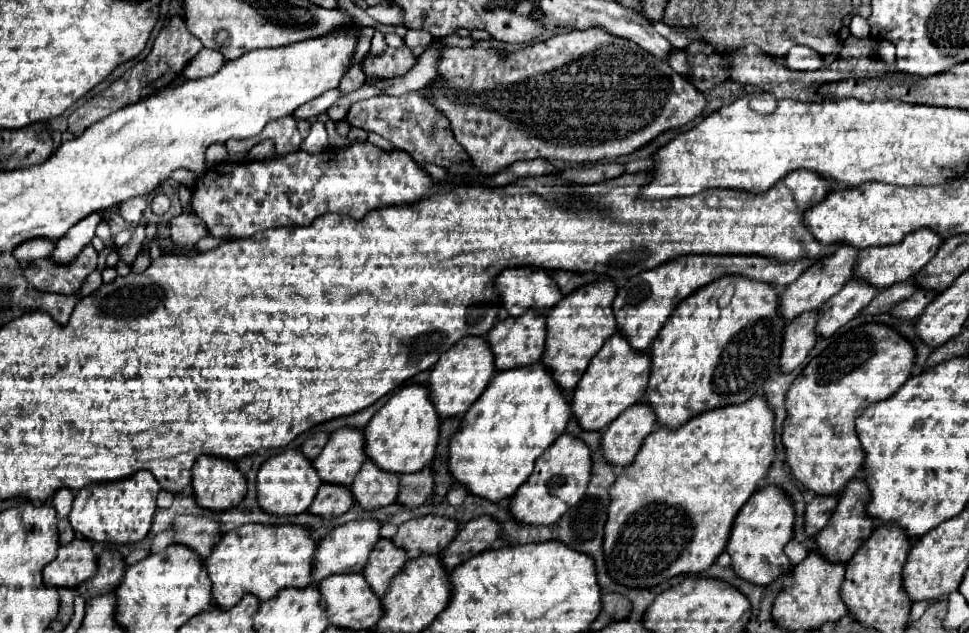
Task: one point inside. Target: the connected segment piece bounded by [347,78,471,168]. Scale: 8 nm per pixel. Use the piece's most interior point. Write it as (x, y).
(412, 122)

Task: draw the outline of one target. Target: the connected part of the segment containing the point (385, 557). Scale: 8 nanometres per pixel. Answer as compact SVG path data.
M383 538L375 544L375 550L371 552L371 558L363 570L363 574L365 574L367 582L371 582L371 588L375 590L375 594L385 596L391 580L403 568L405 562L407 562L407 550L397 546L393 540Z

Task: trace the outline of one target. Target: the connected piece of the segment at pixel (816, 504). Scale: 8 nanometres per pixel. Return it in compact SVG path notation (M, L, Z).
M815 496L805 510L805 530L809 536L817 534L831 518L831 510L837 508L839 496Z

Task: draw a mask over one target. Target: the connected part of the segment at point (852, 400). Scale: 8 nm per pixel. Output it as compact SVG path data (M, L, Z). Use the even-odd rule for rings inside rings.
M865 322L849 332L837 336L819 356L815 356L805 370L795 378L787 392L787 420L783 426L783 444L787 450L787 466L791 474L815 494L841 494L847 482L861 470L865 462L865 450L857 438L855 420L859 414L881 400L887 400L909 380L915 366L913 344L887 324Z

